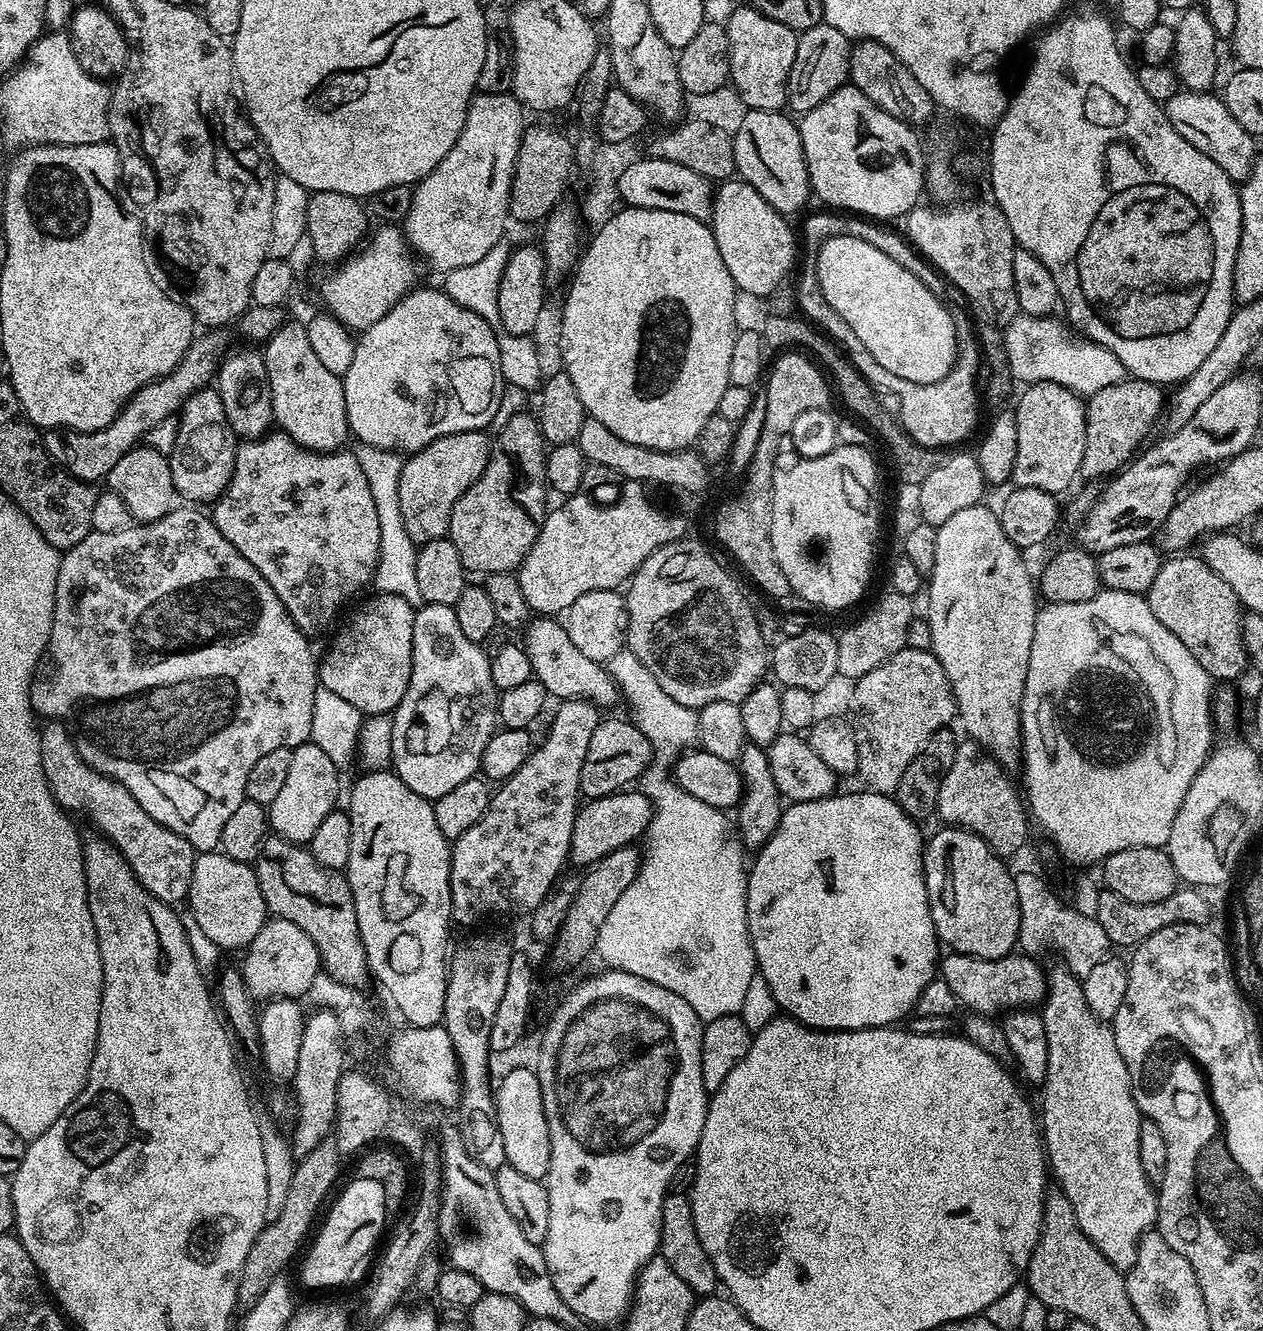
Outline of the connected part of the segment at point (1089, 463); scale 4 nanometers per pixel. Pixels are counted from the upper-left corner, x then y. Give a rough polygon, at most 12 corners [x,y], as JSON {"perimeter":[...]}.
{"perimeter":[[1135,378],[1086,400],[1080,476],[1119,473],[1161,423],[1166,392]]}

